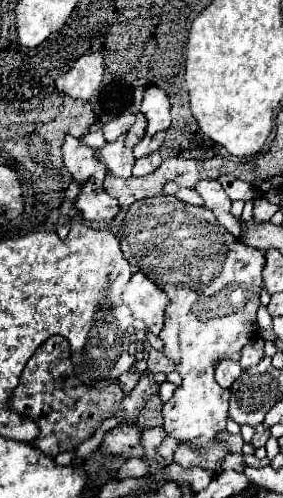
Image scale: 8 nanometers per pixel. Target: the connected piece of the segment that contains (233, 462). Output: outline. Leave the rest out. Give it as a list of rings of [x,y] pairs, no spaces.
[[[230,453],[228,454],[222,464],[221,464],[221,470],[224,471],[224,470],[228,470],[228,469],[233,469],[237,472],[243,472],[244,470],[244,467],[245,467],[245,464],[244,464],[244,454],[241,453],[241,454],[233,454],[233,453]]]

